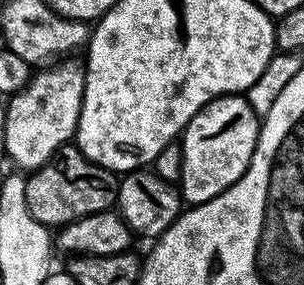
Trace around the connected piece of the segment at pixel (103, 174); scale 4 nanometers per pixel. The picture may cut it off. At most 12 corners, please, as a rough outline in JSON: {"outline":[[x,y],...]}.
{"outline":[[61,147],[26,175],[28,209],[61,229],[118,202],[115,172]]}

